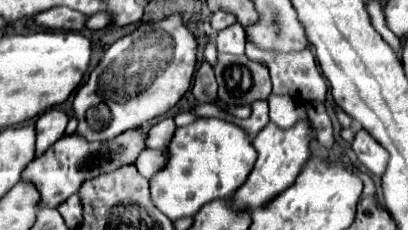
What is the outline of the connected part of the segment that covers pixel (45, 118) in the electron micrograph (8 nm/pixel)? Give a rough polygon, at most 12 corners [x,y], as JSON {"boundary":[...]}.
{"boundary":[[48,110],[36,120],[38,156],[66,130],[68,116]]}

